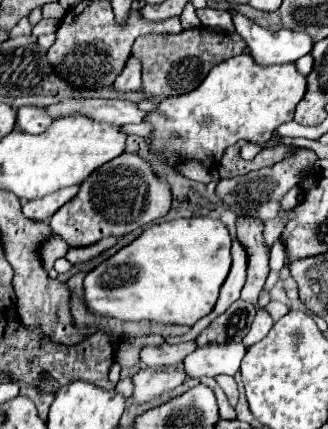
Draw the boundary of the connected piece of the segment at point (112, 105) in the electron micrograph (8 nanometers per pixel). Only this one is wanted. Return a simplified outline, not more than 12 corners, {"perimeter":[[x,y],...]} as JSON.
{"perimeter":[[71,98],[45,106],[53,120],[81,114],[123,126],[145,116],[135,102]]}

